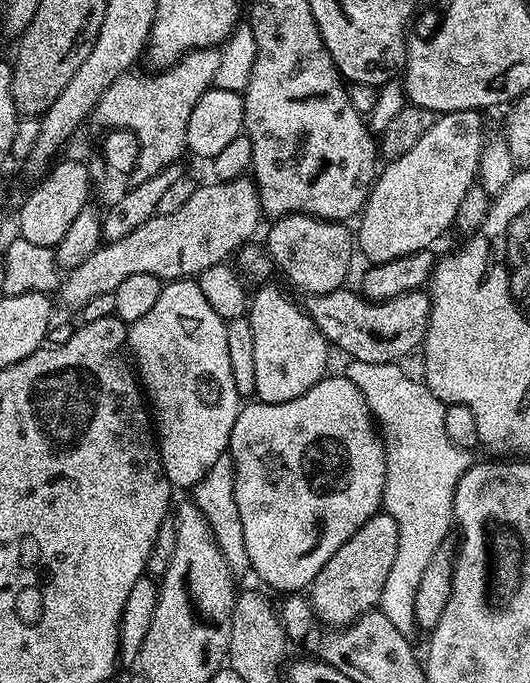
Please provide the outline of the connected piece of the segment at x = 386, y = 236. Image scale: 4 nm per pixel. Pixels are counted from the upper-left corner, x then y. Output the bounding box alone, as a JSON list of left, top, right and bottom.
[358,110,486,264]

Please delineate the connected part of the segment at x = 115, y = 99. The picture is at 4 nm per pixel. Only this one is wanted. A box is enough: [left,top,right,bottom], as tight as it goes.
[90,48,220,186]

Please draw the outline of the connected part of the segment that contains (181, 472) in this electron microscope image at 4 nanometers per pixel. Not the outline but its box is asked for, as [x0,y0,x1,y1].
[126,278,242,490]

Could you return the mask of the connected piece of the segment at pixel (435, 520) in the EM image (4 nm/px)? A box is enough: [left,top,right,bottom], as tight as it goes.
[346,361,473,634]

